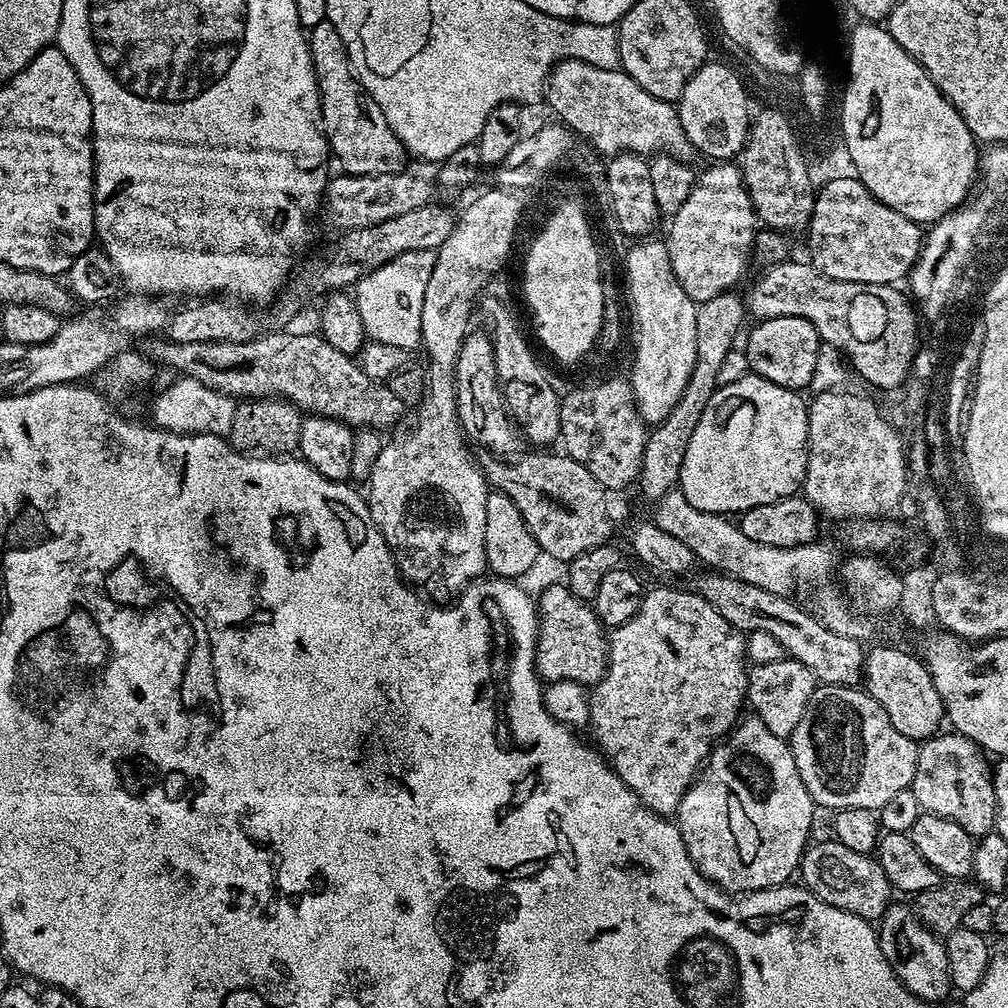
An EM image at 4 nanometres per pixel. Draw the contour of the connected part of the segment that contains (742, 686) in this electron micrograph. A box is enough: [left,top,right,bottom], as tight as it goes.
[588,588,749,817]

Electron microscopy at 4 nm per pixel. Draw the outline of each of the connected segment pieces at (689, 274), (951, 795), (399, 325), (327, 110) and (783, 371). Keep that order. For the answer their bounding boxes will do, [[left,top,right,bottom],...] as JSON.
[[666,162,758,305],[912,734,996,838],[354,252,436,349],[307,18,406,176],[744,316,821,390]]

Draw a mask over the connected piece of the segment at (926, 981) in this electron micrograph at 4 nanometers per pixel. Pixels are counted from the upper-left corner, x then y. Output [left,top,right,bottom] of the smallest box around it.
[878,902,953,1006]

